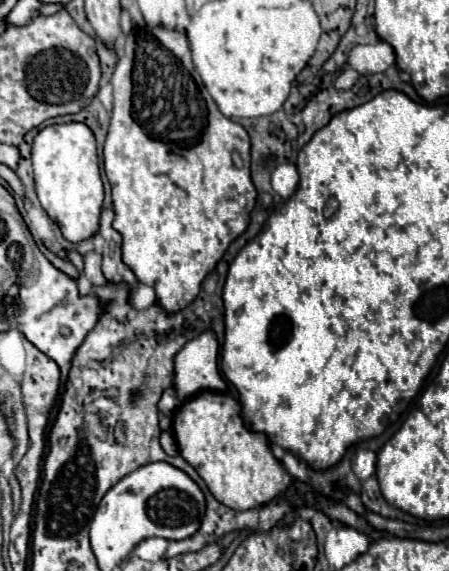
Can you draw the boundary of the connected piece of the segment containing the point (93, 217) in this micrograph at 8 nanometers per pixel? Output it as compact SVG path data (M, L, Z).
M83 122L51 124L37 132L31 146L31 162L35 172L35 190L49 218L61 228L69 242L91 238L99 230L99 214L103 206L103 182L99 174L99 158L95 136Z

